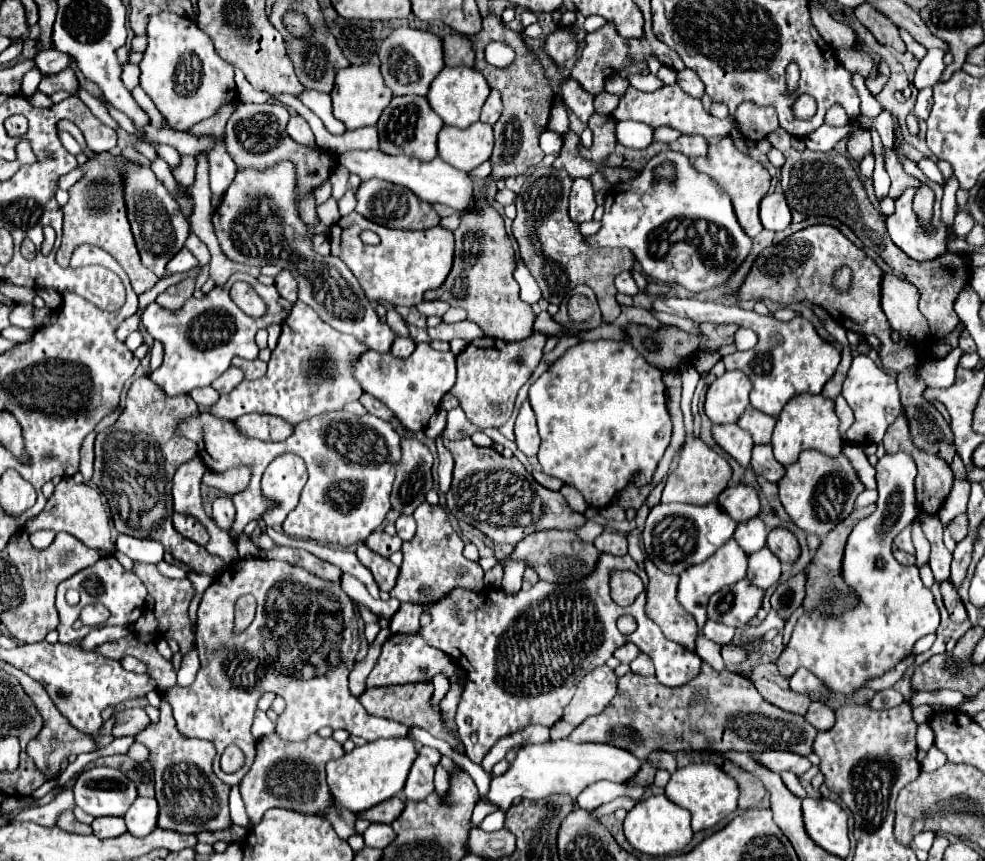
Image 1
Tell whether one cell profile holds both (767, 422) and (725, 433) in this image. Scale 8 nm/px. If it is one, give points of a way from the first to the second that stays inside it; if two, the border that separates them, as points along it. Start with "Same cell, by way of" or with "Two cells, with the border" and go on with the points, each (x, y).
Two cells, with the border (737, 423), (737, 425), (740, 428), (742, 428), (742, 430), (746, 430), (747, 433), (751, 434), (752, 440), (754, 441), (755, 445)

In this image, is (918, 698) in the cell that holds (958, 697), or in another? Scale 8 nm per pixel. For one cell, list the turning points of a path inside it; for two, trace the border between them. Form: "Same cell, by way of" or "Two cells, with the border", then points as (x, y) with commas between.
Same cell, by way of (938, 697)

